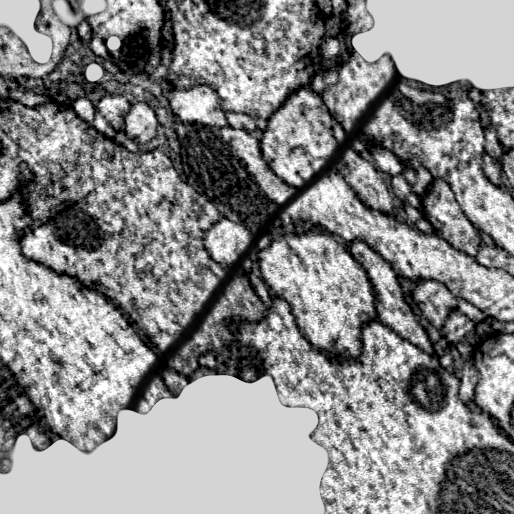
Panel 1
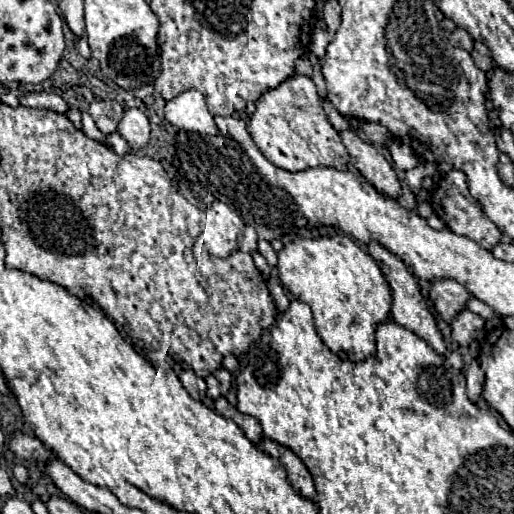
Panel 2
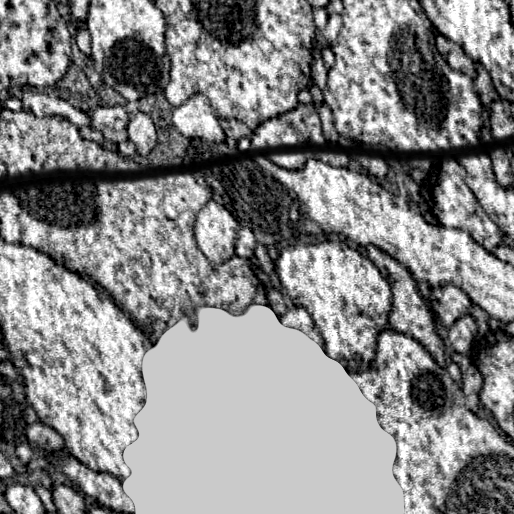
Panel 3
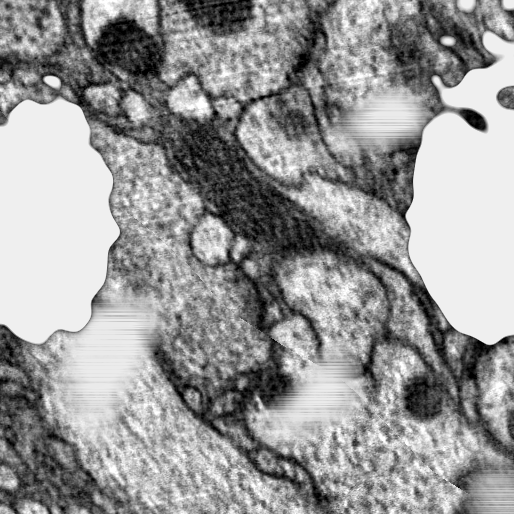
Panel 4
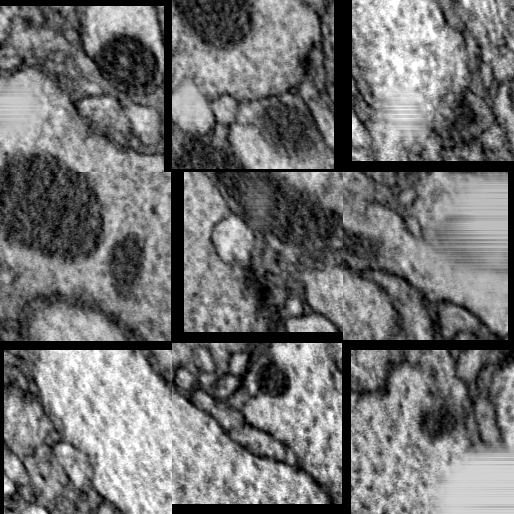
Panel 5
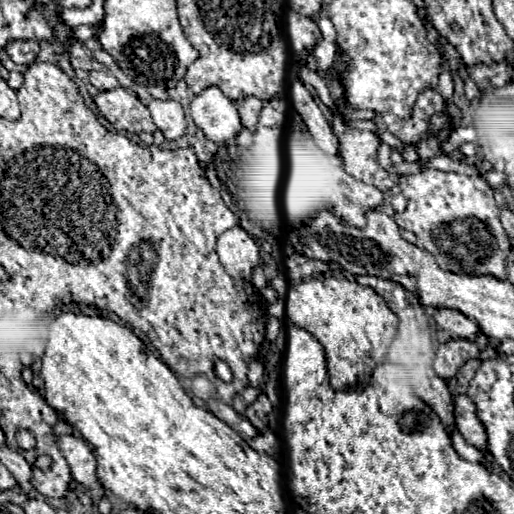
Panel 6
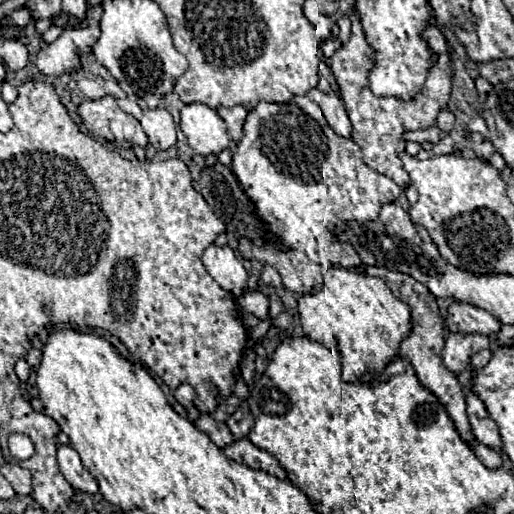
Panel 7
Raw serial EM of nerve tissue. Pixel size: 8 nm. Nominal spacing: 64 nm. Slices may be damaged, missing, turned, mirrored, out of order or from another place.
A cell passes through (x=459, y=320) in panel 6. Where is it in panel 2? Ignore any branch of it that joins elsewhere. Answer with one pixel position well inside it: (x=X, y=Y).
(x=451, y=299)

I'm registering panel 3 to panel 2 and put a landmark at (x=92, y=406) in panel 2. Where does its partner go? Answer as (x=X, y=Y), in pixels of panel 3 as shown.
(x=93, y=387)

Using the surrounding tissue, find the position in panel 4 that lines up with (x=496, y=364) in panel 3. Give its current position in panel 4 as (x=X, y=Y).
(x=490, y=367)

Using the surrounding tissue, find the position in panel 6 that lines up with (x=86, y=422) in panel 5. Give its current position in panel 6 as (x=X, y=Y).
(x=90, y=415)

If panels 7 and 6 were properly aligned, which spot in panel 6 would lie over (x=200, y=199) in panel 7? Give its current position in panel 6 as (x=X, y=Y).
(x=214, y=189)

